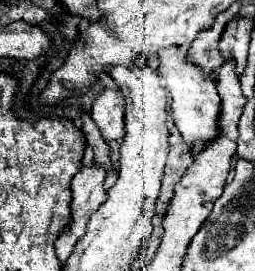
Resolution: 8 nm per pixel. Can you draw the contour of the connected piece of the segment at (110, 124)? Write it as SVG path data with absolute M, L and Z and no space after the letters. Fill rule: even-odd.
M104 90L92 104L92 120L98 124L106 142L124 138L124 100L118 96L116 90Z

